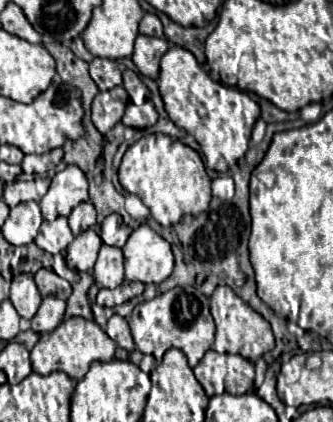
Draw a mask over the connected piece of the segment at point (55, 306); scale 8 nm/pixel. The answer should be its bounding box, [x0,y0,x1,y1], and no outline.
[31,296,65,334]

